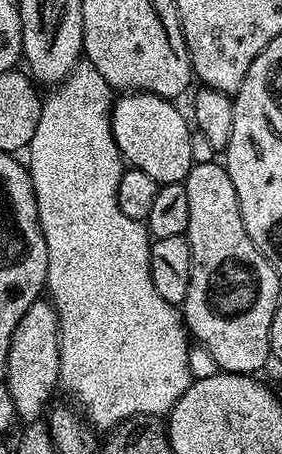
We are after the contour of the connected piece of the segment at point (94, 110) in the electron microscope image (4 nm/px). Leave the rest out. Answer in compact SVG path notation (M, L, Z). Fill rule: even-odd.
M80 61L69 74L64 77L62 83L54 88L55 91L43 100L41 109L41 121L37 121L37 133L33 133L33 141L29 148L31 163L31 184L35 190L37 201L37 217L41 221L41 233L45 233L45 245L49 253L49 269L47 270L46 294L49 302L55 306L55 312L59 318L59 387L67 390L73 398L79 402L78 410L82 412L88 423L100 432L107 433L127 422L128 419L142 417L144 415L166 416L175 402L182 397L185 389L193 382L191 375L191 363L187 360L187 343L189 344L189 332L184 324L180 308L176 304L165 301L161 293L157 293L153 286L151 276L151 245L152 238L147 224L144 221L133 221L121 213L121 205L117 205L117 185L121 185L121 177L125 170L123 154L117 149L117 141L113 137L111 128L111 109L113 106L113 89L93 69L93 65L86 61Z

